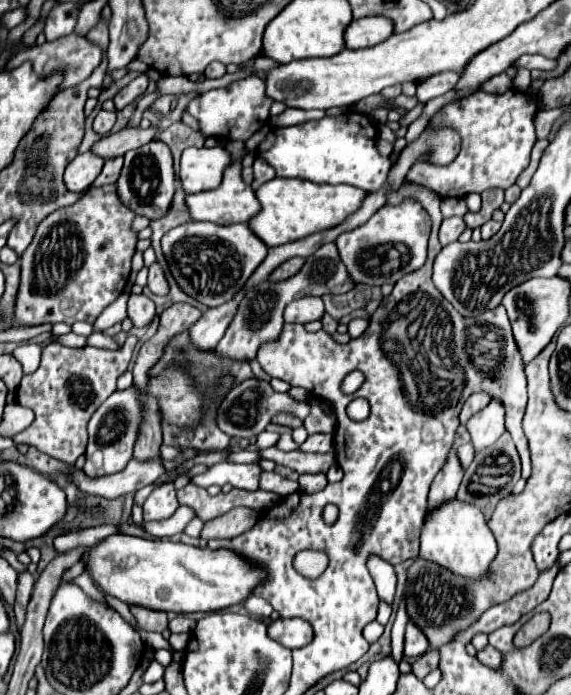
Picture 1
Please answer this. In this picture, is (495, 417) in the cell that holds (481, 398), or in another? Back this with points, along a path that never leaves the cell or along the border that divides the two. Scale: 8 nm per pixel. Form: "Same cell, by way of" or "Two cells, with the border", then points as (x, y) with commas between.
Two cells, with the border (464, 425), (470, 419), (470, 416), (473, 416), (475, 415), (475, 413), (481, 411), (481, 409), (484, 409), (491, 402), (492, 398)

